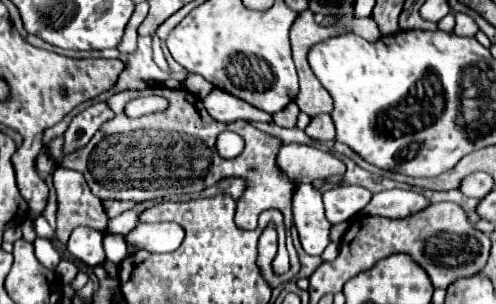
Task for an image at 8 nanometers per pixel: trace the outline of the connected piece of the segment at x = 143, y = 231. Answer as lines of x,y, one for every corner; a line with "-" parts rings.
141,223
125,241
149,253
171,253
183,243
185,231
177,223

